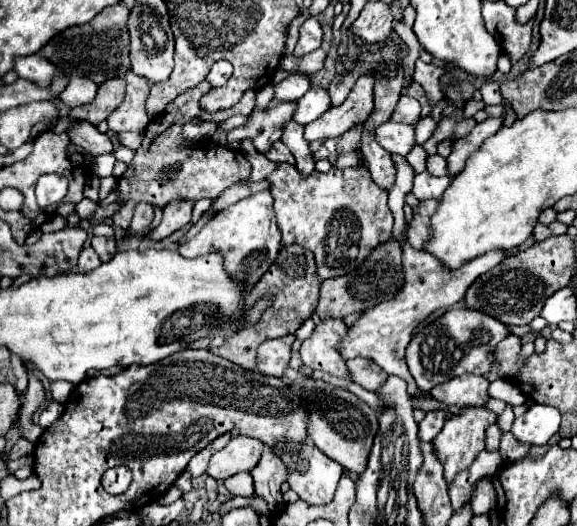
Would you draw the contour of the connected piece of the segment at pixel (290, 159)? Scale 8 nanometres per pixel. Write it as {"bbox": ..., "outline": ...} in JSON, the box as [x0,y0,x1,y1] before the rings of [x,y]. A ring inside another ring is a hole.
{"bbox":[267,141,295,165],"outline":[[[277,141],[277,143],[271,147],[271,151],[267,153],[267,159],[269,159],[269,161],[275,161],[275,163],[293,163],[293,165],[295,165],[293,153],[291,153],[281,141]]]}

